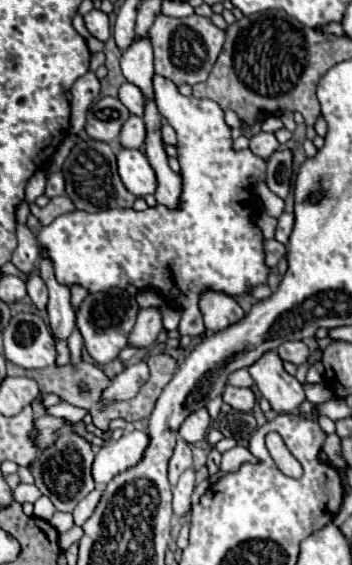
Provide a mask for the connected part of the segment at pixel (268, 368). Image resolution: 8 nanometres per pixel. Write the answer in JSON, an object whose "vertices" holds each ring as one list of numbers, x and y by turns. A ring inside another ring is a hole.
{"vertices":[[267,353,259,363,249,367,255,385,277,413,293,413,305,401,303,385,291,377,277,353]]}

